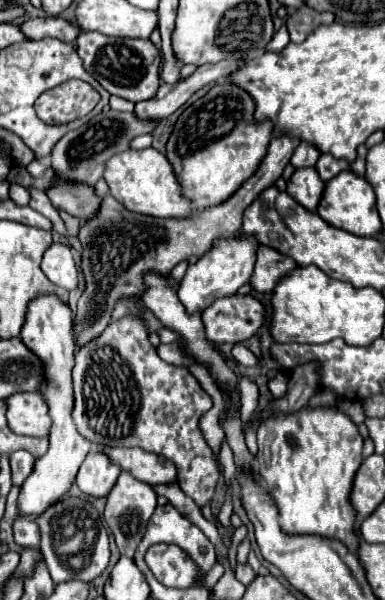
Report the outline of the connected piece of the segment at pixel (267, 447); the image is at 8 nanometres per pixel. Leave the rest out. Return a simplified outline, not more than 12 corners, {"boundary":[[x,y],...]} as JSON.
{"boundary":[[334,408],[258,426],[256,468],[288,534],[358,546],[362,436]]}

